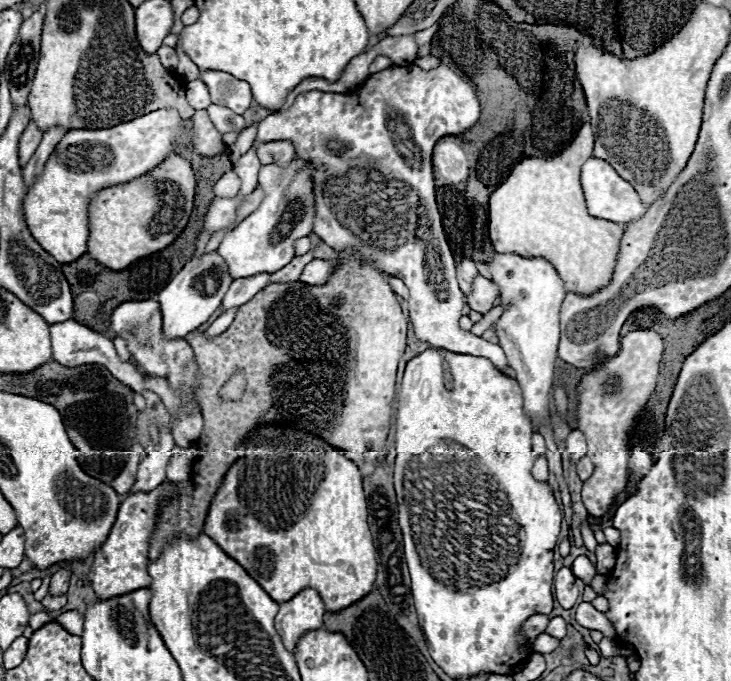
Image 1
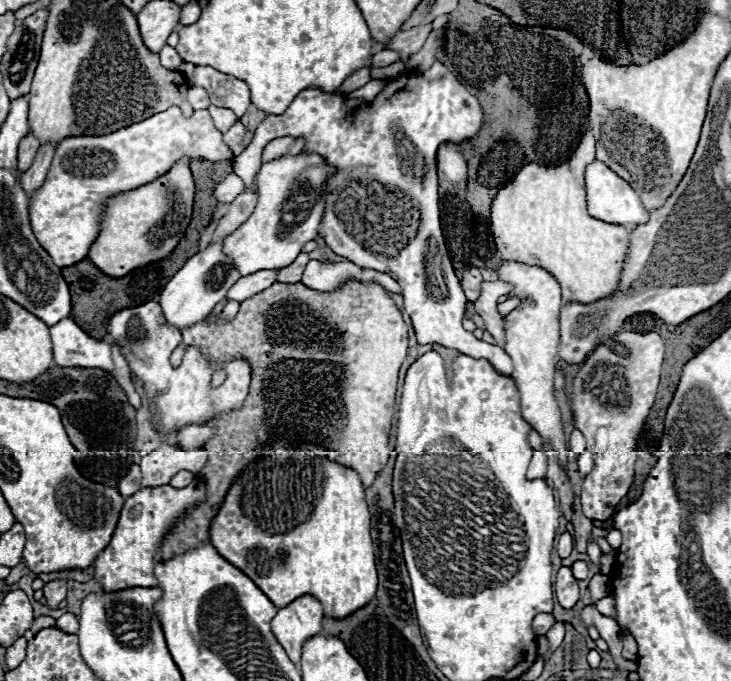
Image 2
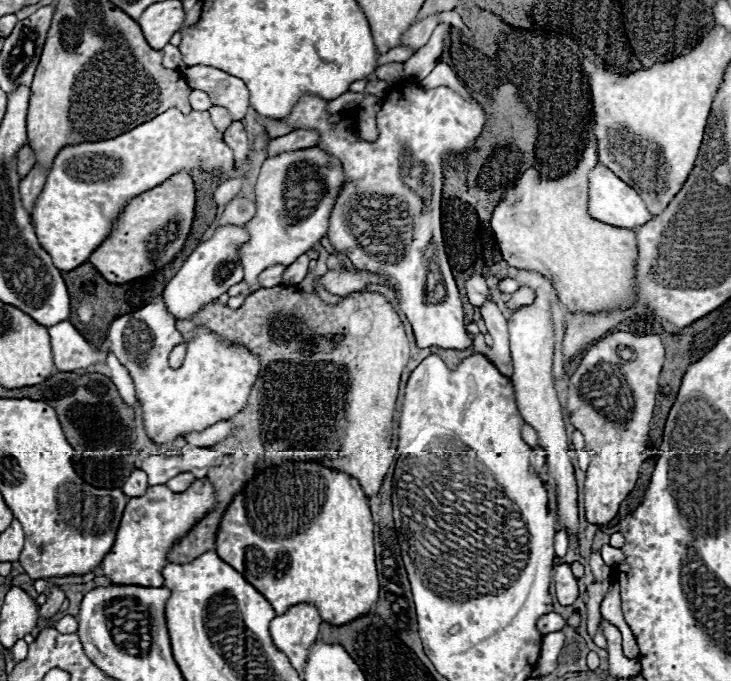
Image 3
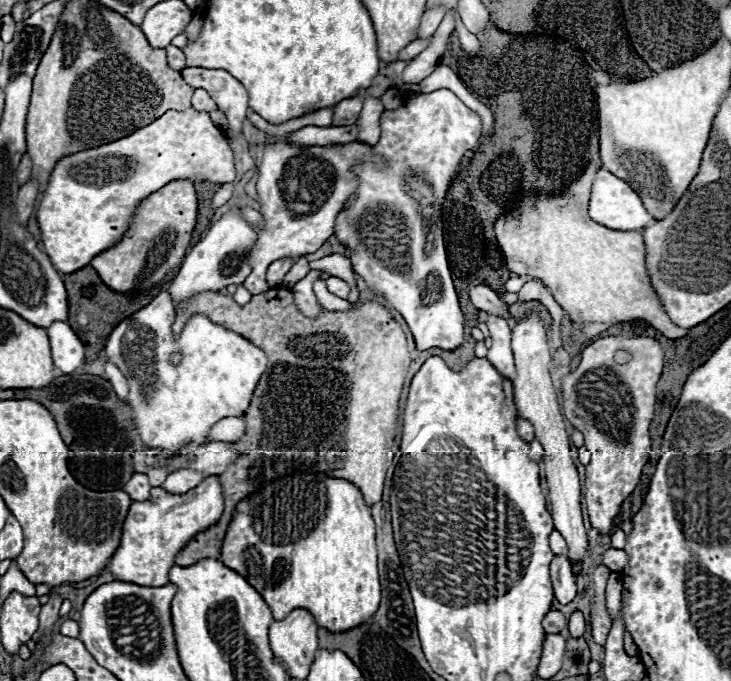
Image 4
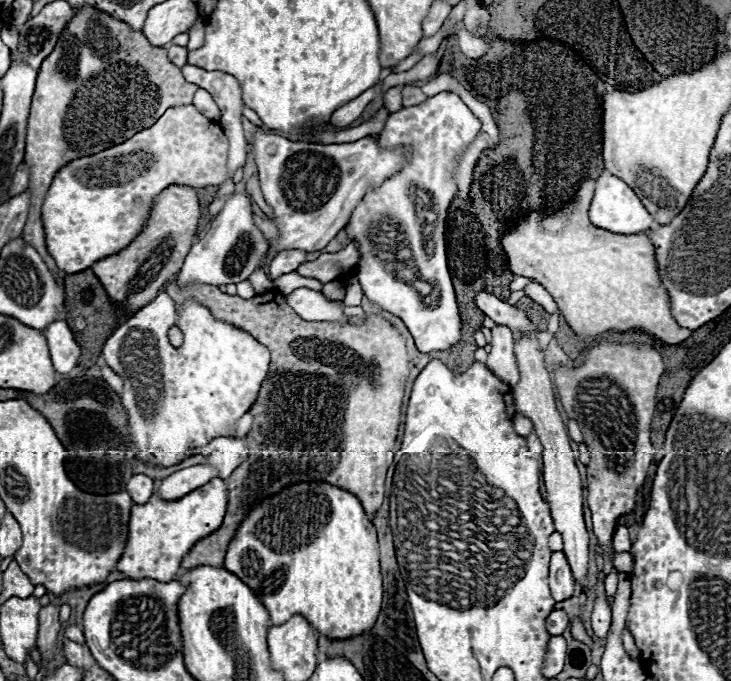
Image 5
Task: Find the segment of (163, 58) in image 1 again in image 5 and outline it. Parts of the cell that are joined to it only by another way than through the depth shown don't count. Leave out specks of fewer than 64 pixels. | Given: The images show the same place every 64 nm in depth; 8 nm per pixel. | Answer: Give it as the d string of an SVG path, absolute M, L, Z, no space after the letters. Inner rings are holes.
M168 46L168 58L170 58L170 62L172 64L176 64L178 68L182 68L184 64L186 64L186 54L188 54L188 50L186 48L182 48L182 46Z

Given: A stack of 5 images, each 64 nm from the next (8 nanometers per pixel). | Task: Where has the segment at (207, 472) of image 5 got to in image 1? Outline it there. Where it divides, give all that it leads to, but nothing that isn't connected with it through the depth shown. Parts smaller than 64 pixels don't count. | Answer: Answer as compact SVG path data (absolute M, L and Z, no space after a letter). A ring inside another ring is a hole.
M182 454L172 456L168 462L168 480L172 482L180 482L180 480L188 480L190 478L190 466L188 466L188 458L184 458Z

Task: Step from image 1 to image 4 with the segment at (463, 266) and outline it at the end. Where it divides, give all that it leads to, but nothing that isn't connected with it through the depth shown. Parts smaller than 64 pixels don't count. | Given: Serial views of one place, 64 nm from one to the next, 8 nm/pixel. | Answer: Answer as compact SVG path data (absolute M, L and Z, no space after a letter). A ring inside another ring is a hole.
M474 284L474 286L470 286L470 300L472 300L472 304L474 304L478 310L504 316L504 308L502 308L500 298L498 298L496 292L490 290L486 284Z

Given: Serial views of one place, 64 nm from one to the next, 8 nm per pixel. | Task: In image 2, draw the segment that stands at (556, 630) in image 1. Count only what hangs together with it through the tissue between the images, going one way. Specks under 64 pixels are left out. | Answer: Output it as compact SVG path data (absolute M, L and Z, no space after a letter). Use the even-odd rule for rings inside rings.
M556 622L550 630L548 630L548 640L550 640L550 650L542 656L544 660L548 660L548 656L562 644L562 640L564 640L564 622Z

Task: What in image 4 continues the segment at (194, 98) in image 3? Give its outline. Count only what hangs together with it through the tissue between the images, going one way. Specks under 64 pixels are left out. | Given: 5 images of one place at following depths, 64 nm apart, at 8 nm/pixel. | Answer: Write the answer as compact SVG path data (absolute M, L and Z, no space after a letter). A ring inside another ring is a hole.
M196 90L194 92L194 96L192 96L192 108L194 110L200 110L200 112L210 112L210 110L214 110L216 108L216 104L212 102L212 98L208 96L208 92L206 90Z

